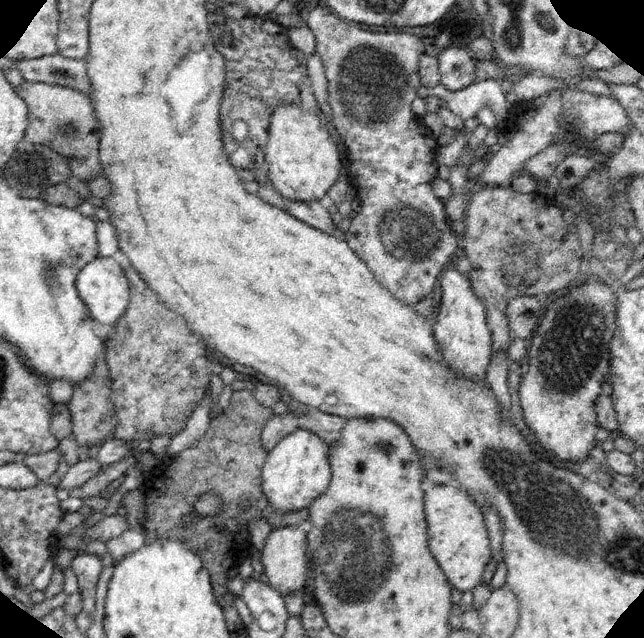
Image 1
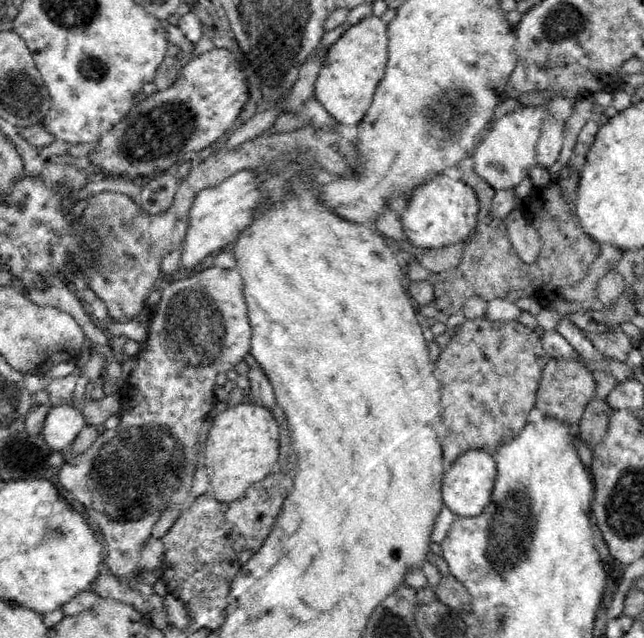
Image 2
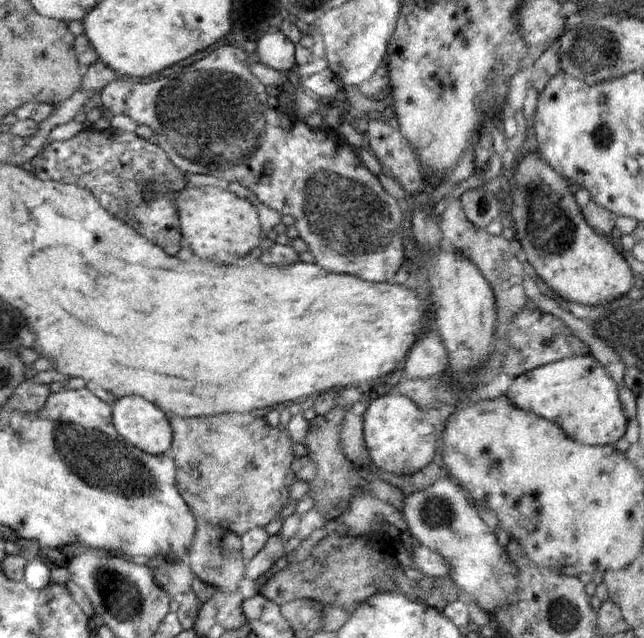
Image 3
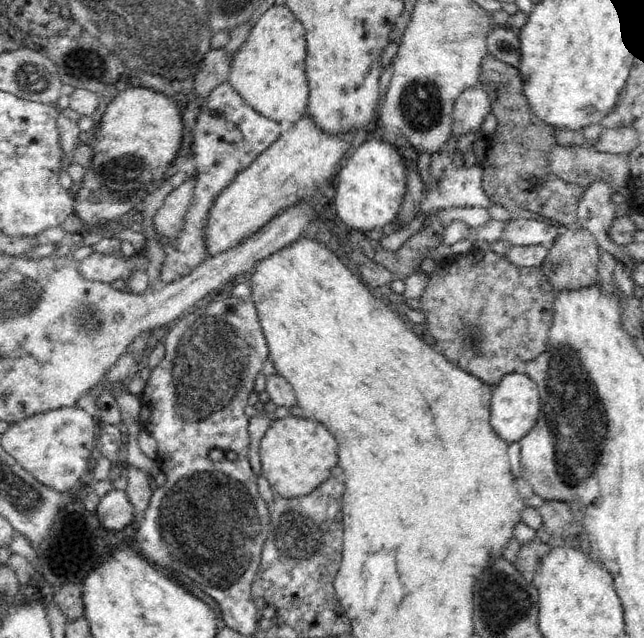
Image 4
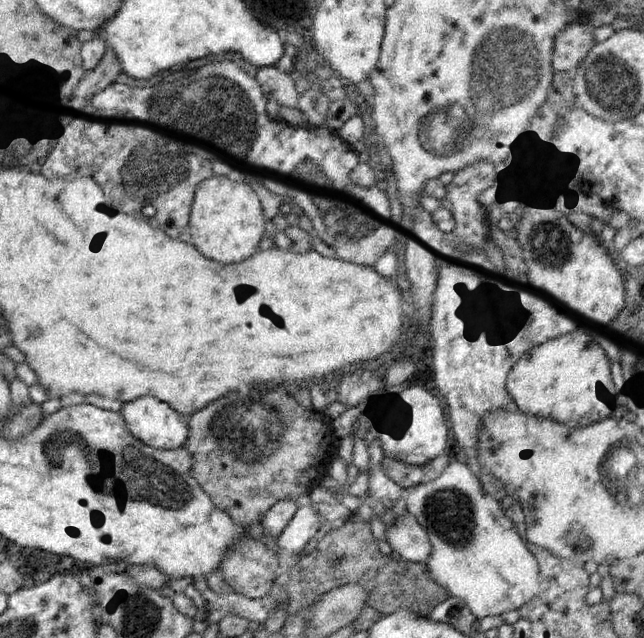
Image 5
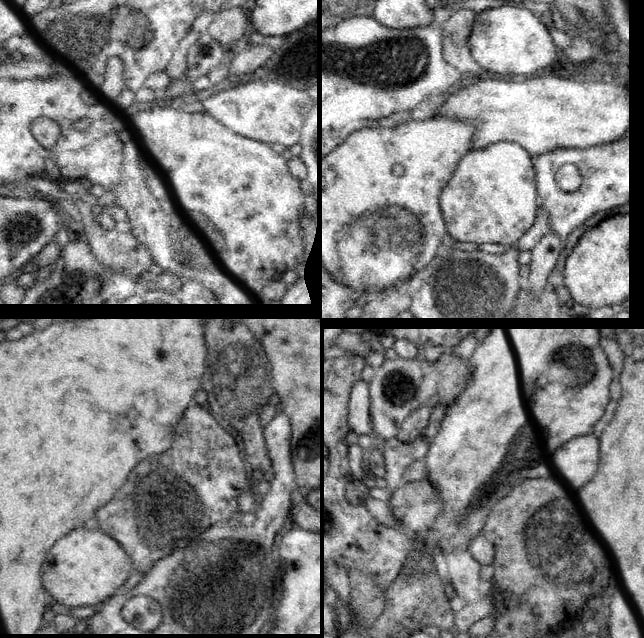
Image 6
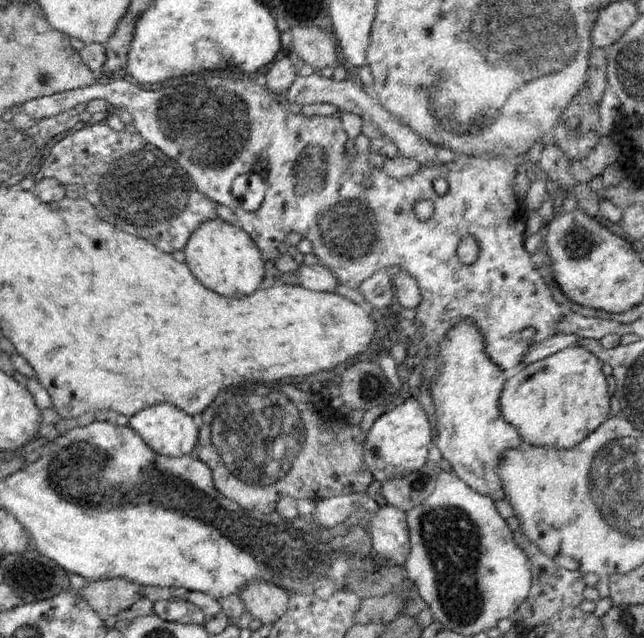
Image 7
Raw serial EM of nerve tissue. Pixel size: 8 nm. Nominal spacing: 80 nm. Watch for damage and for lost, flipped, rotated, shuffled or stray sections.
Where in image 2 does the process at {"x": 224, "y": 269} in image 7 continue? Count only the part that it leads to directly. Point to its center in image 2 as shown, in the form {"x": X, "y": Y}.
{"x": 243, "y": 445}

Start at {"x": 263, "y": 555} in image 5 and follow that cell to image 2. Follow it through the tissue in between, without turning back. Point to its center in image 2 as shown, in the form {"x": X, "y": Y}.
{"x": 565, "y": 385}

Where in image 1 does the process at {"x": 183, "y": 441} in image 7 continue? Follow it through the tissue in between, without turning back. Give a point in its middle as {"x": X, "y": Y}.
{"x": 102, "y": 287}

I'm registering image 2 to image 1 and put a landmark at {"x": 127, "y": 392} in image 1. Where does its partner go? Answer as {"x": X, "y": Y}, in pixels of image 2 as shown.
{"x": 522, "y": 390}

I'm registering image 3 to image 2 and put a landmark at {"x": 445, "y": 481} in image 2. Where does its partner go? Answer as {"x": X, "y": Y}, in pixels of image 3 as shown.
{"x": 141, "y": 403}

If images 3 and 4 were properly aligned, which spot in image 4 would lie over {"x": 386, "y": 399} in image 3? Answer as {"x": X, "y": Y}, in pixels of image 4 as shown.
{"x": 349, "y": 219}

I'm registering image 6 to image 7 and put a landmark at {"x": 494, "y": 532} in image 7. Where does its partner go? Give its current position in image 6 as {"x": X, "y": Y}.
{"x": 378, "y": 108}

